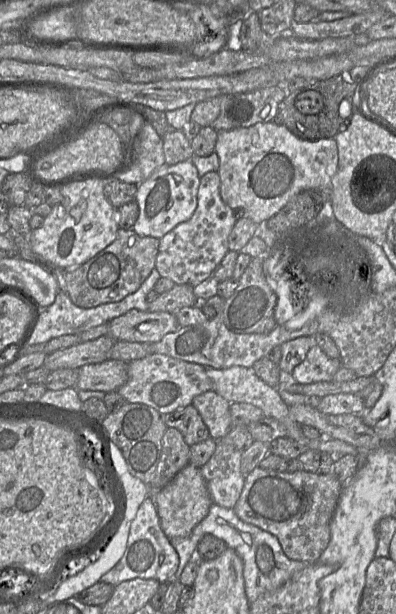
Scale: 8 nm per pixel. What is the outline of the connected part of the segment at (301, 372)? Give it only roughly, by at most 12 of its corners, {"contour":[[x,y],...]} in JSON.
{"contour":[[314,345],[292,375],[300,384],[333,380],[341,359]]}

